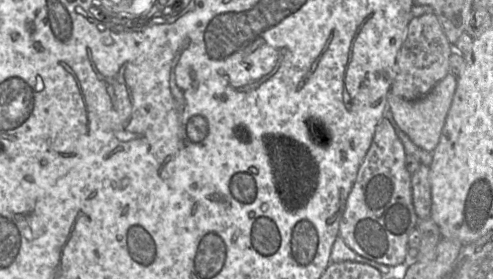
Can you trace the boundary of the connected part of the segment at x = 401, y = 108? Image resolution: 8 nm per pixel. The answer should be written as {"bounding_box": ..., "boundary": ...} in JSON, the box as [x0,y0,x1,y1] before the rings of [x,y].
{"bounding_box":[388,73,457,152],"boundary":[[[448,73],[426,96],[419,100],[407,101],[389,93],[388,108],[392,112],[394,121],[417,147],[427,152],[435,150],[450,110],[456,86],[457,77]]]}

